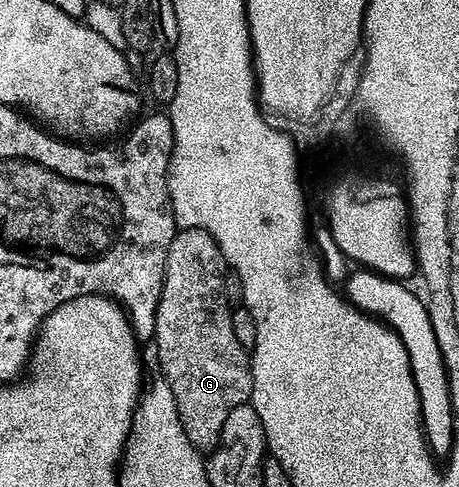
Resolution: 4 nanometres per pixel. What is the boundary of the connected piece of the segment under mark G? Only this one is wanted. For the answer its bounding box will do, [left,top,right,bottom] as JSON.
[152,230,252,452]

